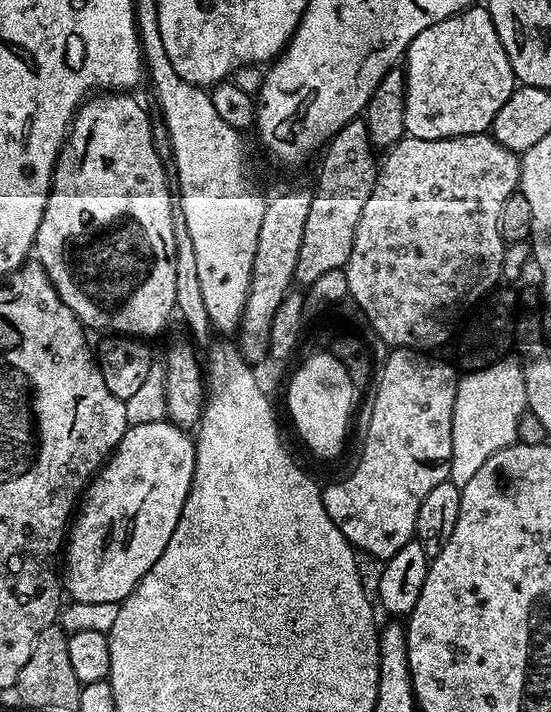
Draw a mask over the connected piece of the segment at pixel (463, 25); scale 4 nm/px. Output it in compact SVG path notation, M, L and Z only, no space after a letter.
M473 6L426 26L410 42L402 60L405 76L405 133L441 140L487 133L494 118L518 87L510 58L494 30L487 7Z

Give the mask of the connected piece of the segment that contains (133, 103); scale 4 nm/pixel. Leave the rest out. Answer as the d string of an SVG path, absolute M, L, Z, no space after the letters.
M112 90L107 94L96 94L84 101L76 109L76 116L71 122L68 135L60 157L52 171L52 188L48 191L46 210L42 214L42 222L38 226L38 234L34 245L34 256L46 270L50 282L58 290L62 302L70 306L70 310L78 317L85 329L97 328L104 334L115 334L129 338L149 338L156 336L168 324L168 319L176 312L176 239L174 226L177 217L174 214L174 192L170 187L170 176L164 173L165 161L158 154L152 137L152 120L148 112L138 101L124 90Z

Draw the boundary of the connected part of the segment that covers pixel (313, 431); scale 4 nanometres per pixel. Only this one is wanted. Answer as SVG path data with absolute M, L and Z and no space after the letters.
M331 351L316 352L297 366L296 373L288 380L288 416L297 434L314 455L336 456L343 450L356 396L358 389L350 382L346 366L342 366Z

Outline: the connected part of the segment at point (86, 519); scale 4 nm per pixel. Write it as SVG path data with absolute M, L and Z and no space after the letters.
M167 418L161 420L144 420L141 424L133 423L126 430L126 434L118 442L116 451L108 457L100 471L92 477L82 499L78 504L78 515L71 521L70 531L66 536L66 551L62 556L62 588L68 592L75 602L114 602L120 604L136 589L138 582L148 573L150 566L162 558L162 550L166 550L166 542L170 542L170 534L174 534L174 526L178 526L178 518L182 514L182 506L186 506L186 498L192 489L194 478L194 462L196 461L195 439L185 429L179 428Z

